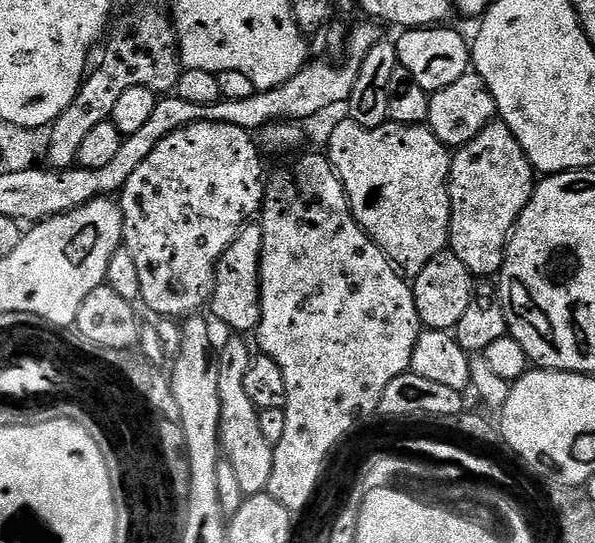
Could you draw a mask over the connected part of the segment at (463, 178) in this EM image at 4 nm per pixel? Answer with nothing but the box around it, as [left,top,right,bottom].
[448,119,535,278]

